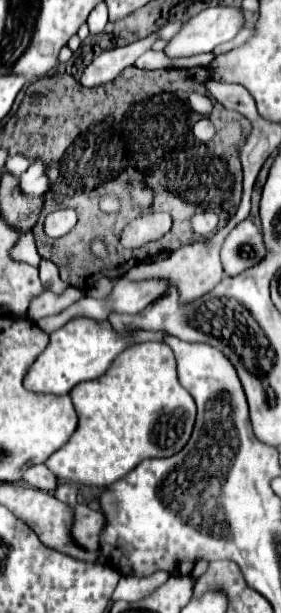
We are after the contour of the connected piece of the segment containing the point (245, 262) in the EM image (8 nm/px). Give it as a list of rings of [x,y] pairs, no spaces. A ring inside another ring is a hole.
[[[245,219],[225,239],[221,249],[221,263],[225,273],[233,277],[259,263],[263,255],[265,255],[265,247],[263,247],[261,231],[253,225],[251,219]]]

